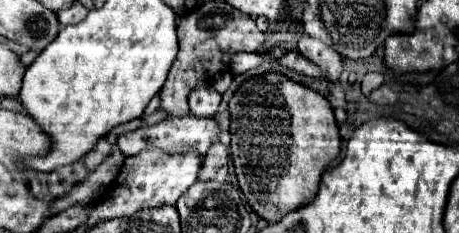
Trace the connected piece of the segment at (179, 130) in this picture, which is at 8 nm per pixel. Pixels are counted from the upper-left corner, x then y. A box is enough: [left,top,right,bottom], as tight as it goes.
[118,114,220,156]

